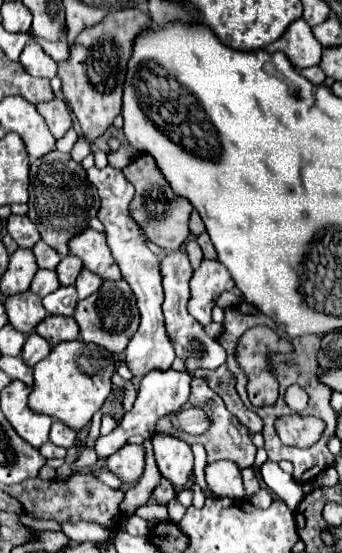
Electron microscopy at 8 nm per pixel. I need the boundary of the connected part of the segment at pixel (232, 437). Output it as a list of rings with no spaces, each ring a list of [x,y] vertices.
[[[193,378],[193,382],[191,382],[191,396],[189,396],[189,400],[187,400],[185,406],[197,406],[197,408],[203,408],[203,410],[209,414],[209,418],[211,418],[211,428],[209,428],[205,434],[201,434],[201,436],[191,436],[179,432],[179,430],[175,430],[175,426],[171,424],[170,416],[165,416],[165,418],[161,418],[161,420],[157,422],[157,432],[167,432],[169,435],[177,436],[187,442],[190,446],[195,443],[203,444],[205,450],[207,450],[207,462],[215,462],[215,460],[231,460],[231,462],[239,464],[239,468],[253,466],[257,448],[255,448],[255,444],[251,442],[249,430],[245,430],[245,426],[243,426],[243,424],[241,424],[241,422],[225,408],[223,400],[207,386],[205,380]]]

